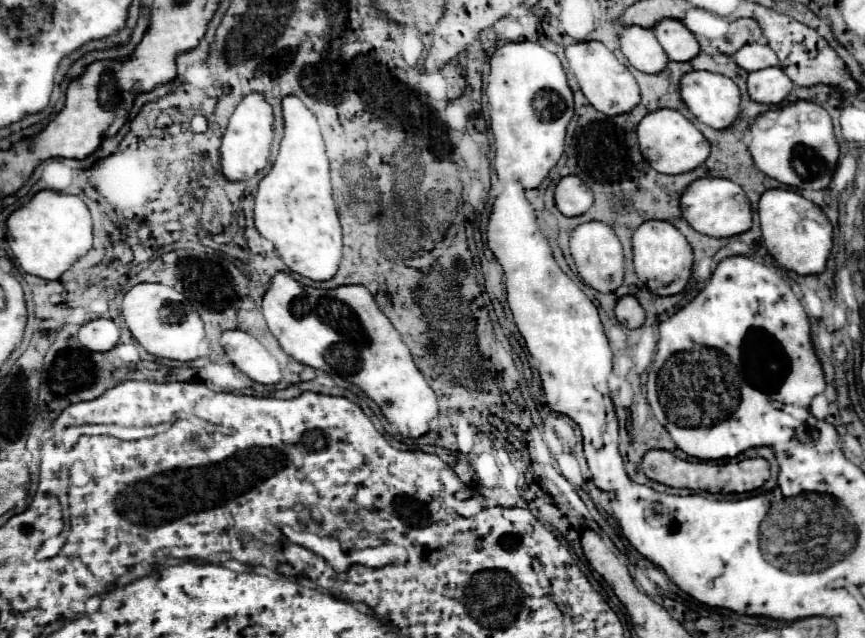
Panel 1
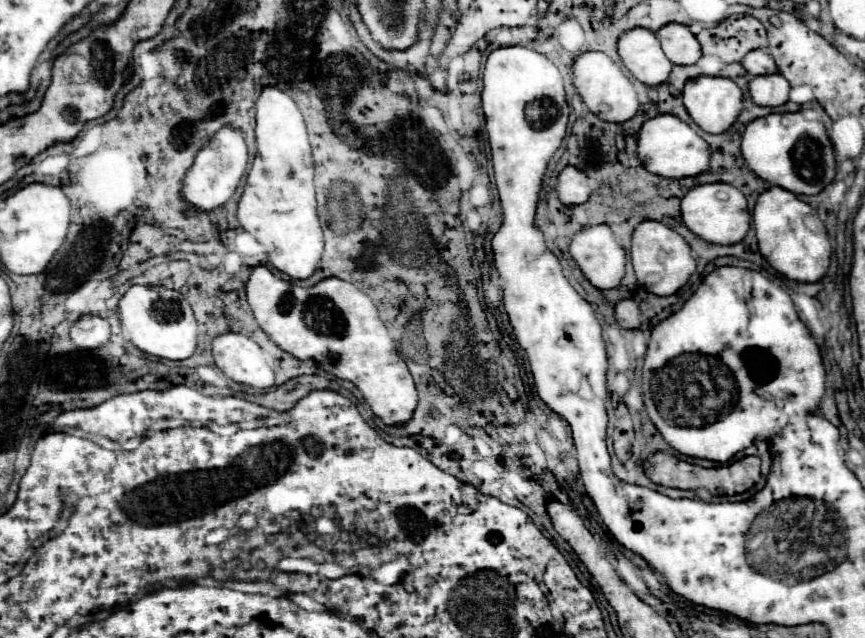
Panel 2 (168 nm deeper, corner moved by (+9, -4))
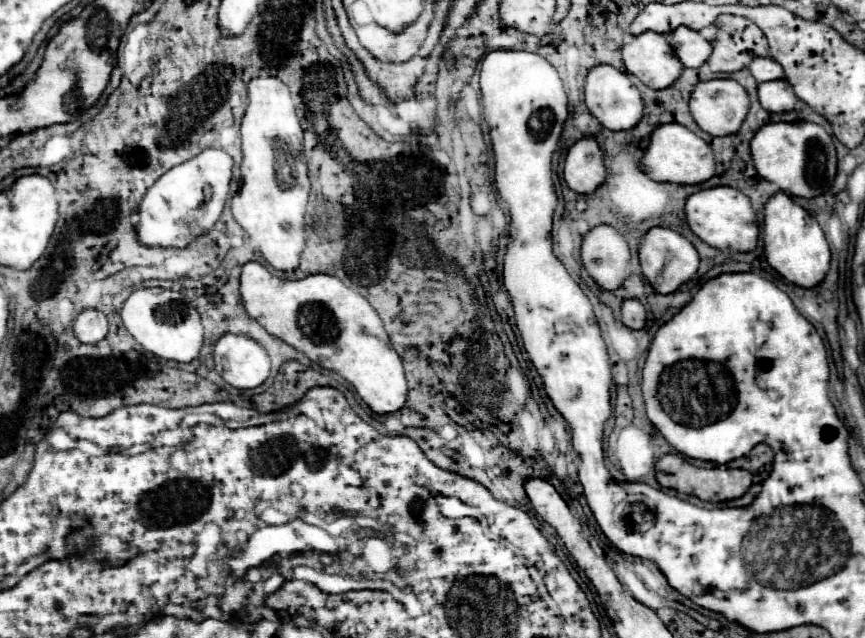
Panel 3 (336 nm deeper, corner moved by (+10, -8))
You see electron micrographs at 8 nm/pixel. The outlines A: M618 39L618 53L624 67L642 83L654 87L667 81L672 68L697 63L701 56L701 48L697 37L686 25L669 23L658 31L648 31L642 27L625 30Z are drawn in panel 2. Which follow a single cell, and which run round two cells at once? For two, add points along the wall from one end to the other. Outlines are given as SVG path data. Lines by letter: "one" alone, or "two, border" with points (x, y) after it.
A: two, border (655, 31), (655, 36), (663, 54), (676, 66)

